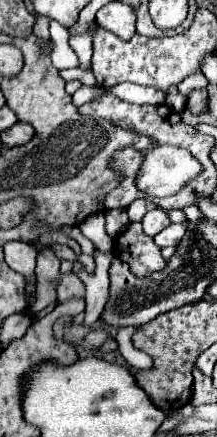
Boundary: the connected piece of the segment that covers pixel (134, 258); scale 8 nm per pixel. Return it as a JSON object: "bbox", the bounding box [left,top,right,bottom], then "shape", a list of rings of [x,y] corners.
{"bbox":[113,223,165,275],"shape":[[[131,223],[117,239],[113,253],[129,263],[135,275],[149,275],[165,267],[161,249],[141,231],[141,223]]]}

